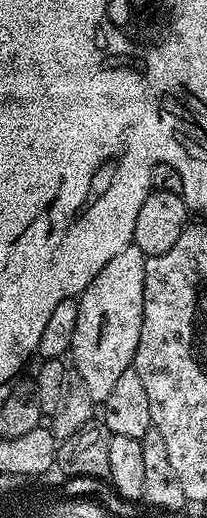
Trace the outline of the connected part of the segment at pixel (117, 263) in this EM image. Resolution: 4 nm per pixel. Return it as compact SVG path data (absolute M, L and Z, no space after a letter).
M130 244L94 275L78 298L78 323L74 327L70 358L80 376L79 384L96 403L103 403L110 391L114 391L122 371L132 368L142 331L145 279L144 253Z

